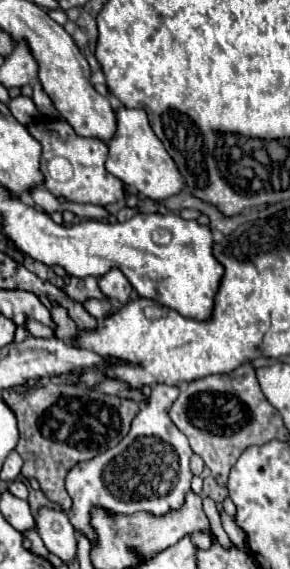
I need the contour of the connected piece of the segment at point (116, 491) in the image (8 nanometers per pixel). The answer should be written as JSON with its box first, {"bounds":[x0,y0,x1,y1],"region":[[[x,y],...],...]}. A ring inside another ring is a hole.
{"bounds":[67,385,193,539],"region":[[[155,385],[153,387],[153,407],[155,417],[147,413],[147,405],[141,407],[139,415],[131,425],[131,433],[107,453],[75,465],[67,475],[67,491],[73,499],[73,507],[69,509],[71,523],[77,531],[83,531],[89,539],[95,535],[91,533],[89,525],[89,511],[91,507],[99,505],[111,513],[125,513],[131,515],[135,511],[151,511],[155,515],[163,515],[171,509],[179,509],[183,505],[183,497],[191,485],[191,469],[189,459],[193,455],[187,437],[175,429],[169,417],[157,417],[159,409],[167,413],[171,401],[179,395],[179,387],[175,385]]]}

